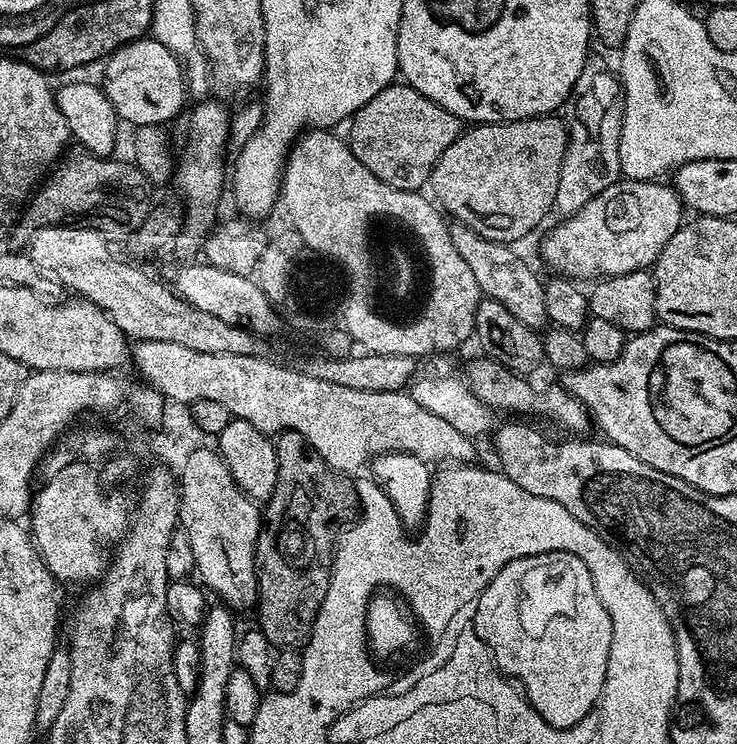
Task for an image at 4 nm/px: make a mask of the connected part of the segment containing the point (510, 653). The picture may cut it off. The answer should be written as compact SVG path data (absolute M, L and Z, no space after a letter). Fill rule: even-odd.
M550 550L510 561L502 570L498 570L498 574L494 574L494 578L485 588L480 589L480 594L474 601L472 625L478 638L482 638L482 642L491 652L492 661L496 663L496 667L518 684L520 680L519 687L522 689L524 699L550 726L569 728L582 722L582 718L593 715L594 709L599 705L600 695L606 682L606 666L610 658L610 642L612 641L612 619L606 606L602 606L602 598L598 598L598 590L594 590L590 570L586 569L586 564L580 558L563 550Z

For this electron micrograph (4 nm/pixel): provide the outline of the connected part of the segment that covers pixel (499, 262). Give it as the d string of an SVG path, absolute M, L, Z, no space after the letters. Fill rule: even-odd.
M463 222L453 223L450 231L454 250L458 250L462 258L466 258L466 266L470 266L474 282L478 282L481 293L487 299L496 300L502 306L506 306L506 310L510 310L510 314L514 314L514 318L518 318L518 322L522 322L527 328L543 329L549 321L546 314L544 280L536 277L535 270L515 252L517 249L494 242Z

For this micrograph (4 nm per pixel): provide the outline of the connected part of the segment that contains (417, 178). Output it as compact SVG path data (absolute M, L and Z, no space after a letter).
M407 82L390 83L374 94L351 117L351 124L346 143L358 162L382 182L407 192L421 191L431 181L438 158L446 154L446 146L453 144L462 131L460 117L426 98Z

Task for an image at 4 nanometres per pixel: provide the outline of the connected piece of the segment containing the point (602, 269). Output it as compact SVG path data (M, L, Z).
M621 178L615 184L606 186L602 194L590 198L586 206L582 206L571 216L563 217L557 228L549 230L548 237L540 248L545 262L553 268L551 271L569 278L581 278L580 276L607 278L627 272L642 272L651 269L656 259L660 257L660 251L666 246L666 242L670 242L672 235L680 229L686 216L684 201L681 200L675 187L671 183L660 183L664 182Z

